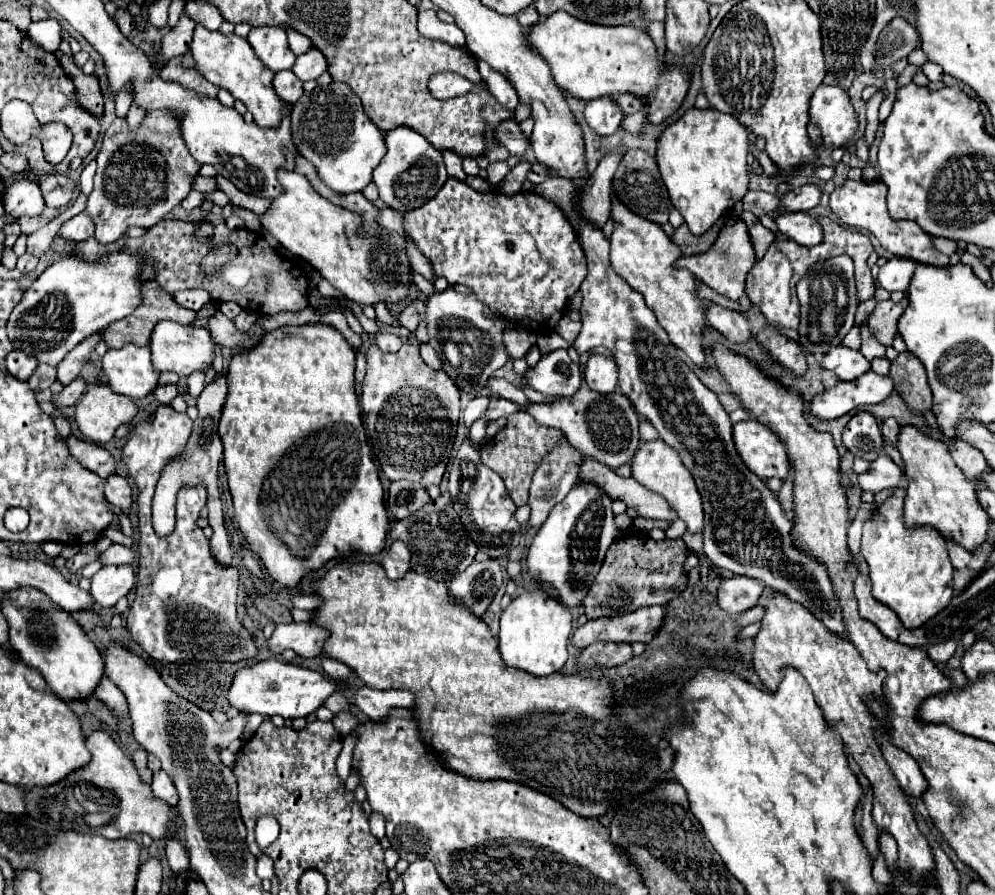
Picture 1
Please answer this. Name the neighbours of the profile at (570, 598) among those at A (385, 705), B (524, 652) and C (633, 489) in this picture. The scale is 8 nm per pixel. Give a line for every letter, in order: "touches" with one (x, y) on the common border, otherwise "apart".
A: apart
B: touches (563, 605)
C: touches (597, 488)

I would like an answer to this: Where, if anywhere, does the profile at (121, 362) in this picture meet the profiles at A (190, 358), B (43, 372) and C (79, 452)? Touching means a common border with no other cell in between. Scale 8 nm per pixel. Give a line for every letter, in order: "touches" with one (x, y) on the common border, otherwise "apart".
A: touches (151, 361)
B: apart
C: apart

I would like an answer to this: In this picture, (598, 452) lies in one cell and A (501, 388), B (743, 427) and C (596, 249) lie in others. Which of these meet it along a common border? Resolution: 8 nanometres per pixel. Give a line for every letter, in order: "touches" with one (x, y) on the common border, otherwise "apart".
A: touches (509, 399)
B: apart
C: touches (628, 399)

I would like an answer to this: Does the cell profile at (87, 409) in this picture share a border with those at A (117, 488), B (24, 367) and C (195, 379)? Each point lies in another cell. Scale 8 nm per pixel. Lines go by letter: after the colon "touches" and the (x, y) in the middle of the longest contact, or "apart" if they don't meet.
A: apart
B: apart
C: apart

